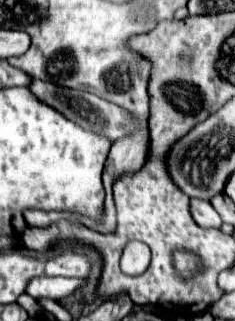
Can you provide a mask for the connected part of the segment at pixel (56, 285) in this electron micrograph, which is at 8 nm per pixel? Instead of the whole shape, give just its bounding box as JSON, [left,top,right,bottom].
[27,277,87,301]

